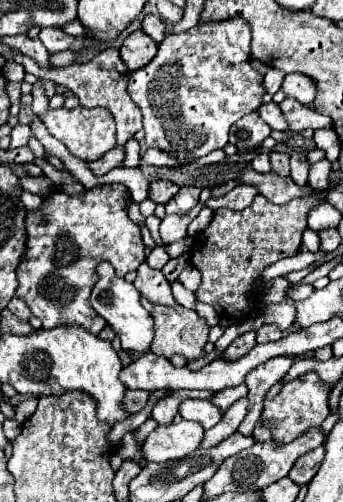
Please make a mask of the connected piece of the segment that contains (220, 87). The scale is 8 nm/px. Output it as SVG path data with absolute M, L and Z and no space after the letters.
M234 19L234 21L218 21L218 23L198 23L196 27L180 33L180 35L166 35L166 39L158 45L158 53L156 57L142 69L136 69L130 79L128 79L128 93L132 97L132 101L140 107L142 115L144 115L144 131L146 131L146 147L158 147L162 151L166 151L170 157L174 157L176 161L182 161L182 163L188 163L188 161L196 161L216 149L222 149L226 143L228 143L228 131L230 127L240 119L244 117L246 113L252 113L258 109L258 105L262 103L262 95L264 95L264 87L262 87L262 75L258 71L254 71L250 67L250 27L246 25L246 21L242 19Z

